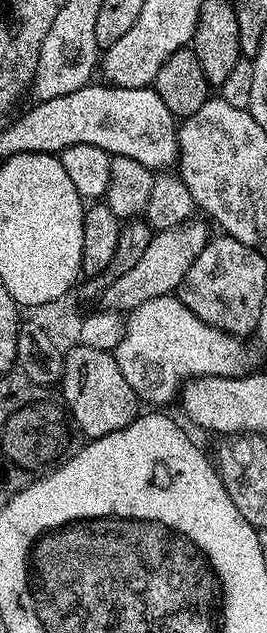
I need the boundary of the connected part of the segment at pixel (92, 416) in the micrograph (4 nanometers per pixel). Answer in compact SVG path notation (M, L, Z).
M75 345L65 353L61 396L78 432L82 436L84 433L87 439L121 431L129 427L129 423L133 423L141 413L139 397L133 387L129 387L125 375L121 375L121 367L117 367L114 352L88 345Z

